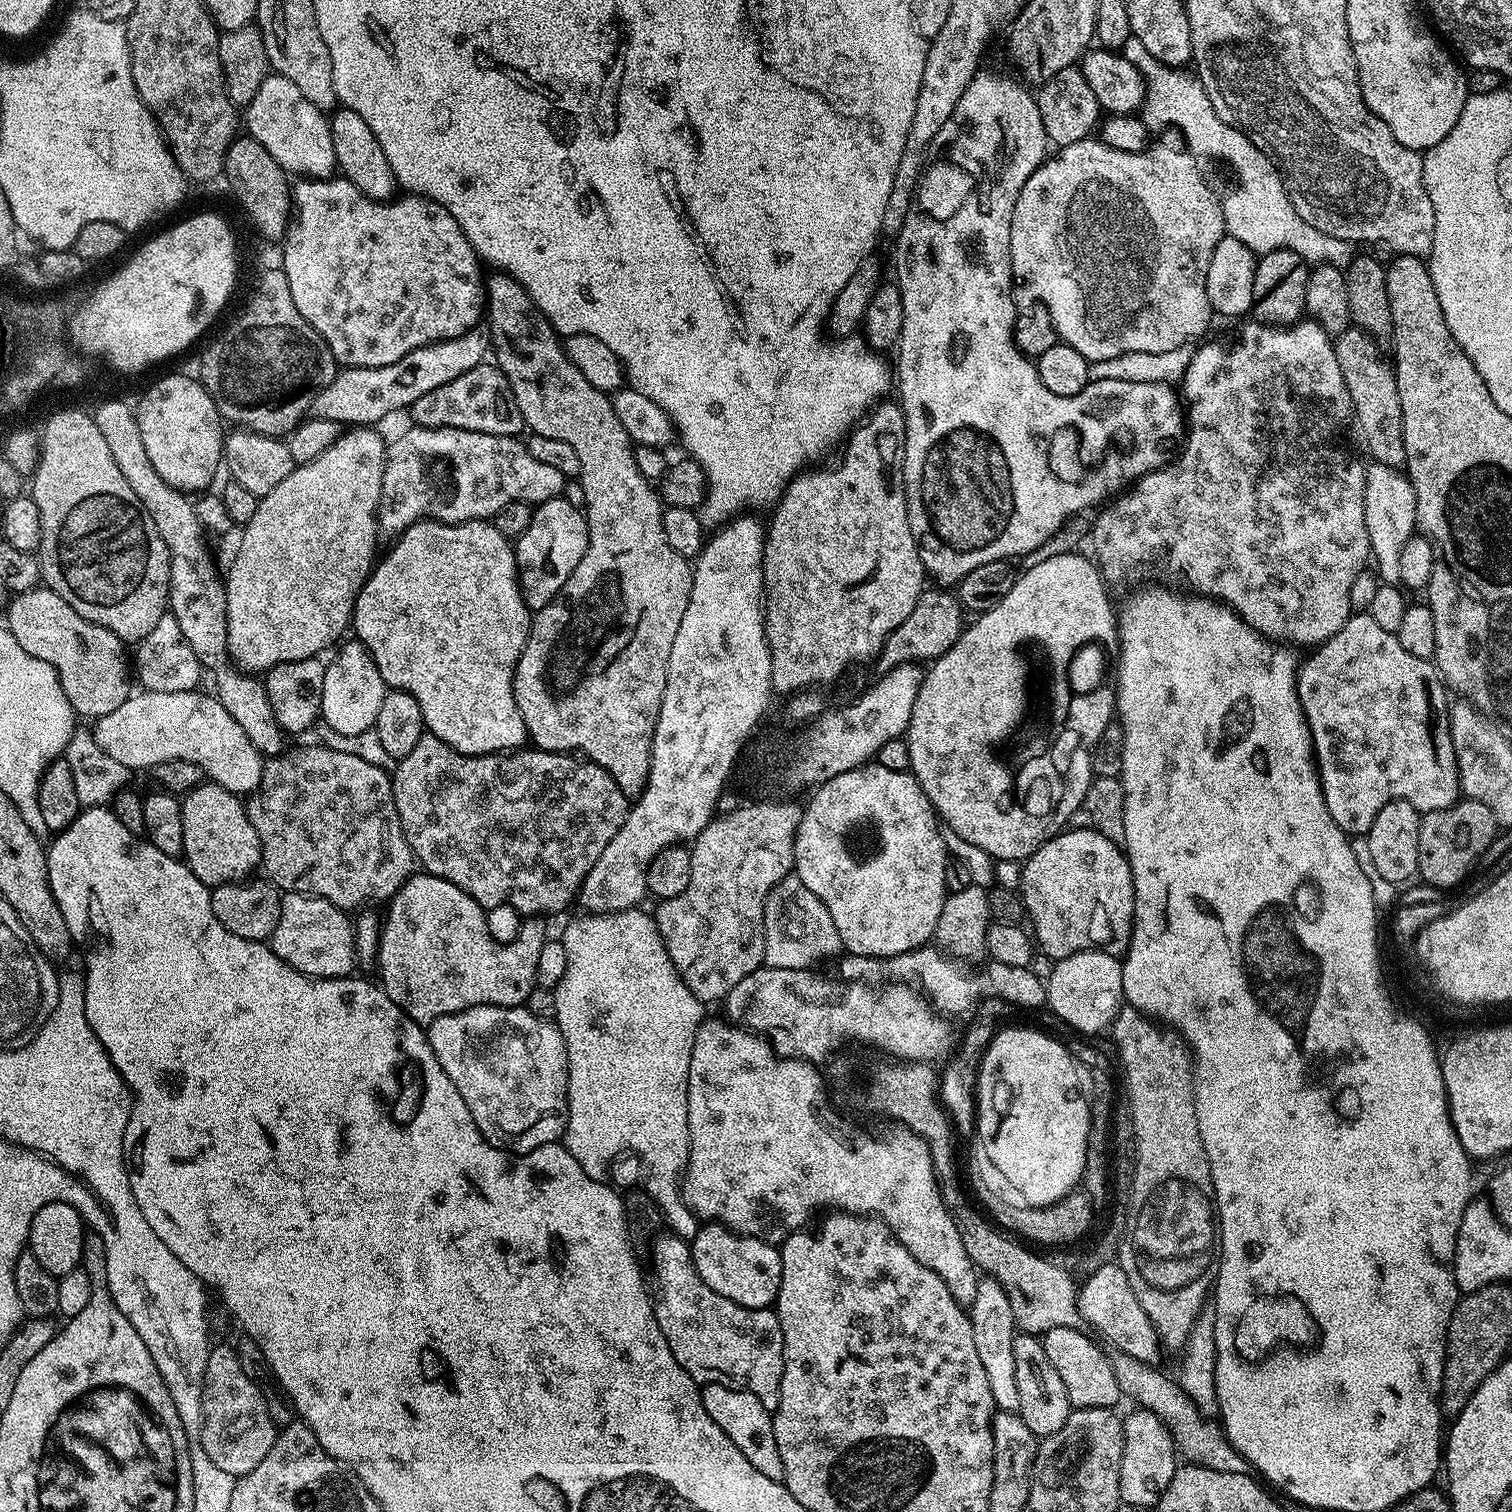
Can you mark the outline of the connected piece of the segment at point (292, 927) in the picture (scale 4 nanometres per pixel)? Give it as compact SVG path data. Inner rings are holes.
M289 892L281 899L278 926L270 937L273 954L282 958L303 976L322 980L348 978L358 968L356 958L356 933L349 913L336 908L321 896L304 896L301 892Z

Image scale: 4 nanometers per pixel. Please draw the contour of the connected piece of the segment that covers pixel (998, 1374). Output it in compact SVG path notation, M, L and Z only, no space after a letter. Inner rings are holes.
M984 1278L976 1285L974 1302L970 1305L974 1347L978 1349L978 1358L986 1369L986 1378L990 1381L990 1394L994 1394L997 1409L1002 1412L1016 1412L1018 1402L1018 1378L1014 1374L1014 1342L1018 1335L1014 1310L1004 1288L994 1278Z

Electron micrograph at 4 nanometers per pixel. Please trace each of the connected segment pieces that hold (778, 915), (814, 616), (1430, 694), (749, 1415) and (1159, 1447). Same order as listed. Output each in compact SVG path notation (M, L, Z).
M789 874L772 889L764 906L764 964L769 968L813 967L815 960L841 951L834 918L822 902L794 874Z
M888 402L877 403L871 409L867 419L853 427L843 445L844 457L841 458L840 465L837 468L820 468L817 472L801 471L799 476L795 476L788 483L788 488L775 505L776 513L773 514L772 521L767 521L764 537L764 633L768 639L768 648L772 652L770 654L772 687L777 693L795 694L815 689L820 686L816 684L828 684L831 680L838 679L851 664L860 664L871 656L873 659L884 647L888 635L898 630L898 626L902 626L906 618L910 618L910 610L914 610L914 606L920 601L921 592L925 591L924 563L920 557L920 548L916 545L916 535L910 530L904 489L904 443L906 442L904 412L899 403L884 403Z
M1353 614L1349 616L1348 621L1324 644L1315 649L1316 652L1308 661L1303 661L1302 667L1298 672L1298 691L1300 693L1300 702L1304 706L1304 716L1309 720L1308 728L1312 731L1312 746L1314 749L1314 759L1318 765L1318 775L1320 777L1320 788L1324 791L1324 801L1330 810L1330 818L1349 837L1355 838L1356 835L1367 833L1368 827L1374 822L1378 810L1386 806L1391 800L1405 800L1413 804L1417 810L1423 814L1437 806L1443 805L1444 800L1444 780L1450 782L1456 780L1455 767L1450 766L1436 753L1436 736L1432 733L1432 719L1440 712L1440 699L1446 693L1445 685L1438 675L1438 669L1432 660L1419 660L1414 658L1398 642L1396 633L1382 630L1378 622L1367 614Z
M706 1384L700 1388L702 1406L706 1406L706 1414L718 1422L720 1429L742 1450L746 1462L758 1470L758 1474L766 1474L766 1478L783 1481L784 1467L782 1466L782 1454L778 1454L778 1442L774 1442L774 1426L772 1425L772 1413L754 1398L754 1394L743 1392L737 1388L727 1388L721 1384Z
M1136 1406L1133 1409L1122 1420L1124 1445L1120 1459L1120 1499L1124 1504L1152 1506L1159 1500L1166 1486L1170 1486L1170 1478L1174 1478L1178 1467L1178 1453L1176 1444L1172 1441L1172 1431L1163 1420L1159 1420L1149 1408Z

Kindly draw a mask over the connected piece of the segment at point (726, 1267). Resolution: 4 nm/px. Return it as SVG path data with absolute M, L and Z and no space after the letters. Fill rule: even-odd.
M708 1222L697 1227L696 1236L690 1242L692 1264L698 1270L702 1282L730 1298L743 1308L772 1308L782 1282L782 1258L777 1245L753 1236L741 1236L719 1222Z

